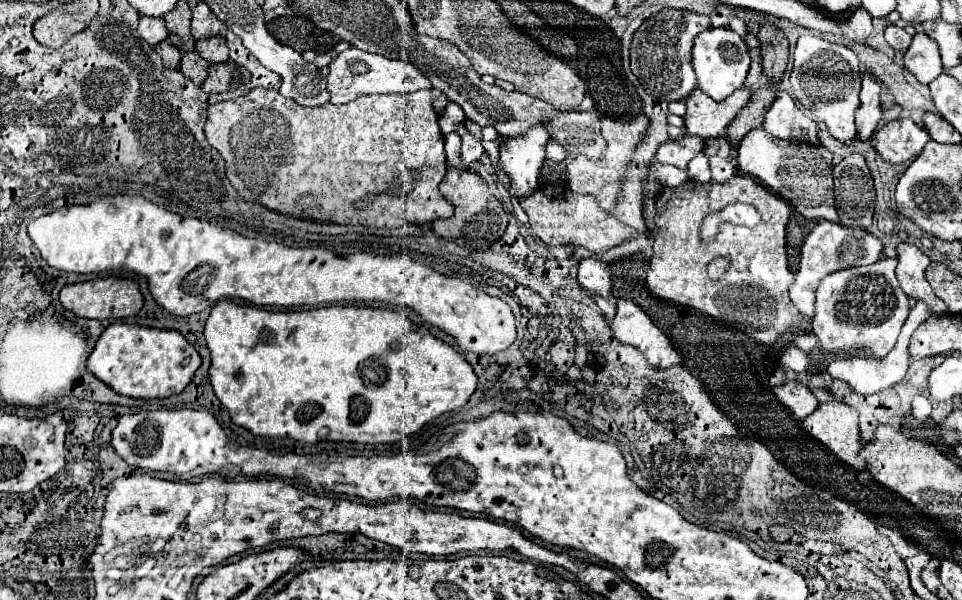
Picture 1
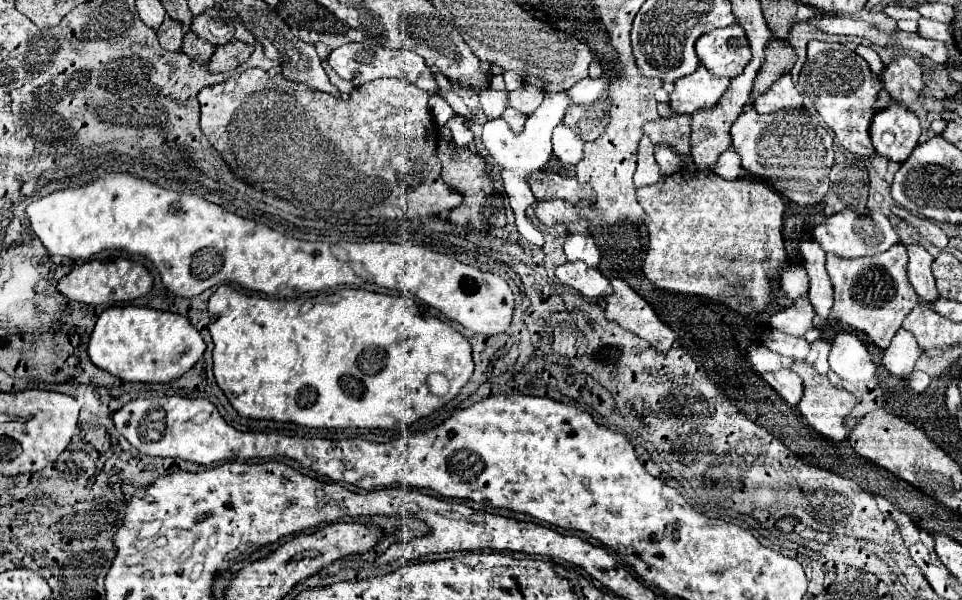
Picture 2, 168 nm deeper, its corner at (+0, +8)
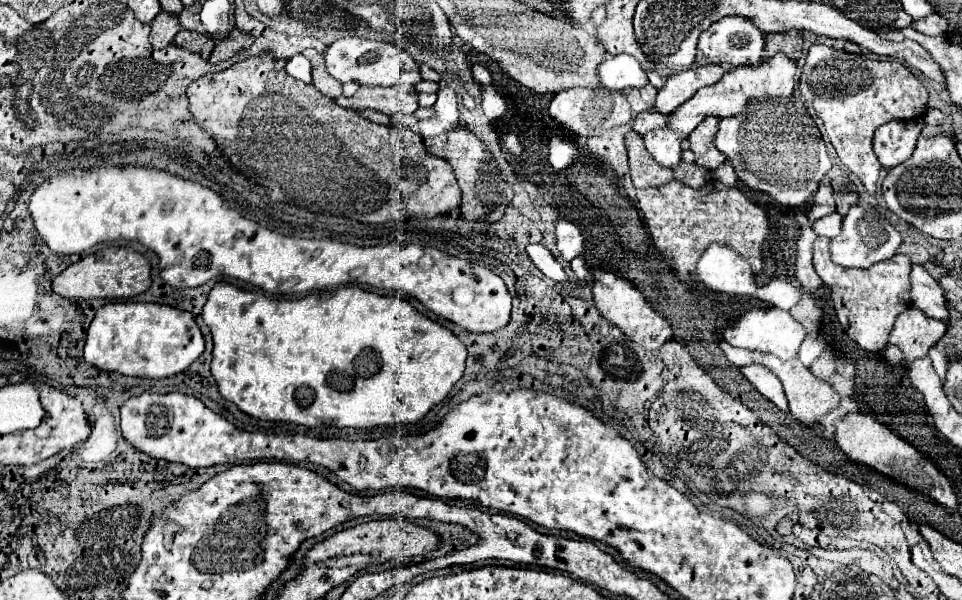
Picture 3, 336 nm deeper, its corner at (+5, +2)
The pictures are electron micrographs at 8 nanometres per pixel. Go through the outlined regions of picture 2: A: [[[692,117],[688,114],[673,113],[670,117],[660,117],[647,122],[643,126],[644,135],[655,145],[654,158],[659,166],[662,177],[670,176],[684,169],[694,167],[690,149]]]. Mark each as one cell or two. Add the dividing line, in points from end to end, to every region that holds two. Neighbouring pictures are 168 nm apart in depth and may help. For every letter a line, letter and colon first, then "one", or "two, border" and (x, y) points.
A: two, border (656, 147), (658, 145), (670, 147), (676, 153), (683, 167)

